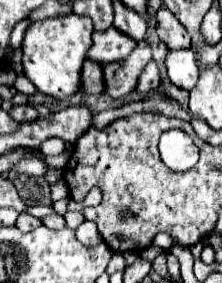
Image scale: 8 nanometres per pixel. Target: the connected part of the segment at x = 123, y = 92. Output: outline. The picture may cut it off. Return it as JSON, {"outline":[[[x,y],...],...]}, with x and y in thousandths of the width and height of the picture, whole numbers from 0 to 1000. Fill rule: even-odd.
{"outline":[[[626,148],[581,205],[473,226],[473,332],[491,346],[545,346],[599,325],[617,276],[671,212],[680,170],[662,170],[653,148]]]}

